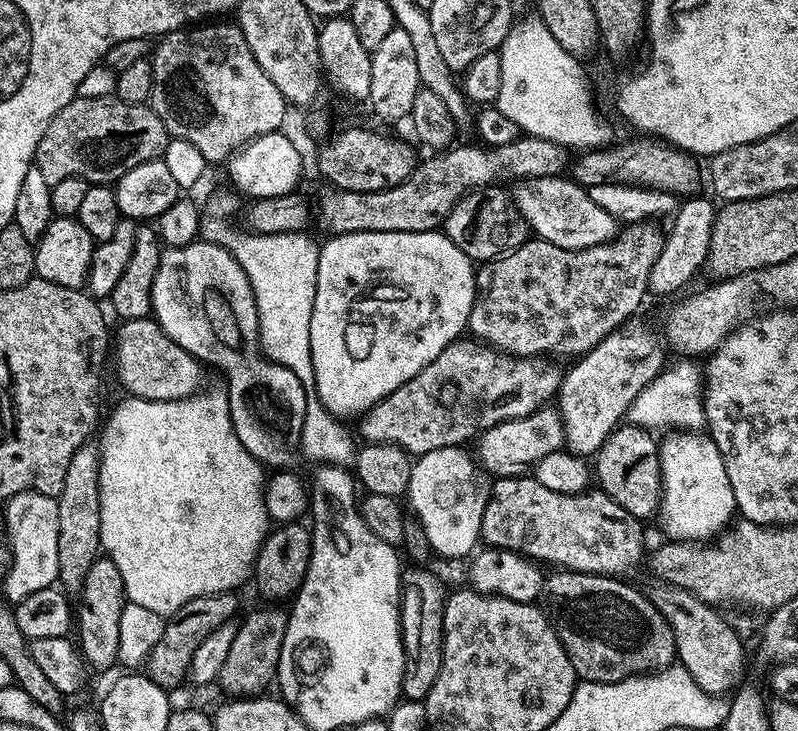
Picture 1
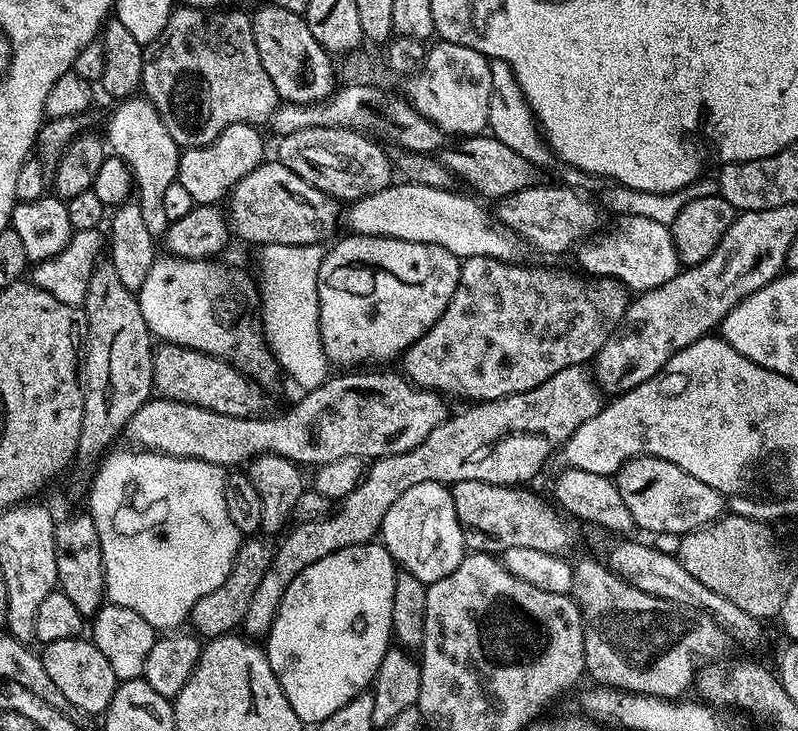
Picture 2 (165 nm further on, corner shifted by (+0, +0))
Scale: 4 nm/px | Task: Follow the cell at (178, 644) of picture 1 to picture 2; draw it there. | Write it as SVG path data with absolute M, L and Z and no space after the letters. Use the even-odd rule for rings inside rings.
M248 538L241 543L236 561L232 563L232 569L226 578L226 582L222 582L222 586L218 586L218 590L208 594L206 598L202 598L194 606L190 624L197 628L195 631L201 637L227 636L235 633L243 625L246 610L250 607L250 600L254 598L254 592L258 590L262 578L270 570L274 555L273 545L270 546L266 541L256 539L258 538Z

